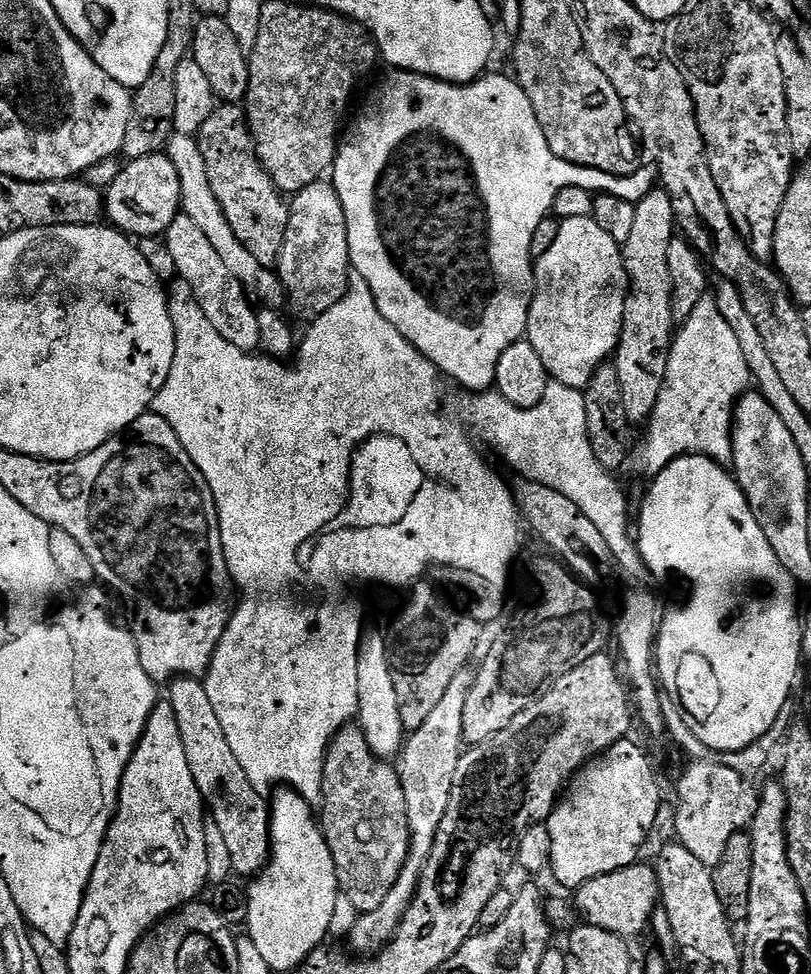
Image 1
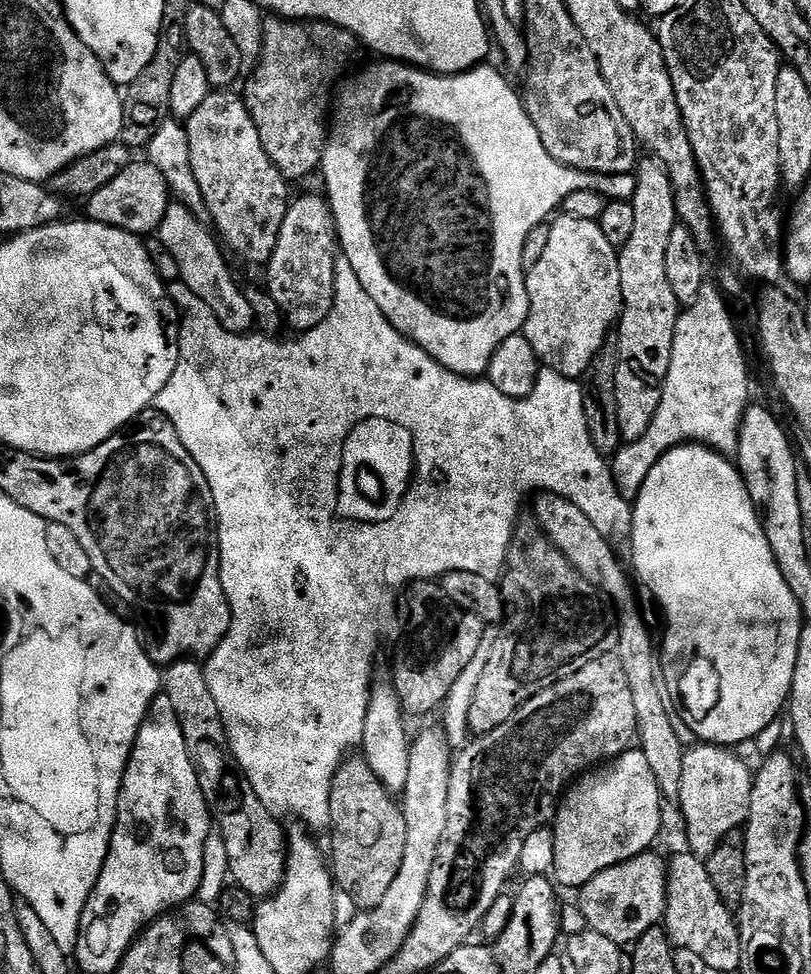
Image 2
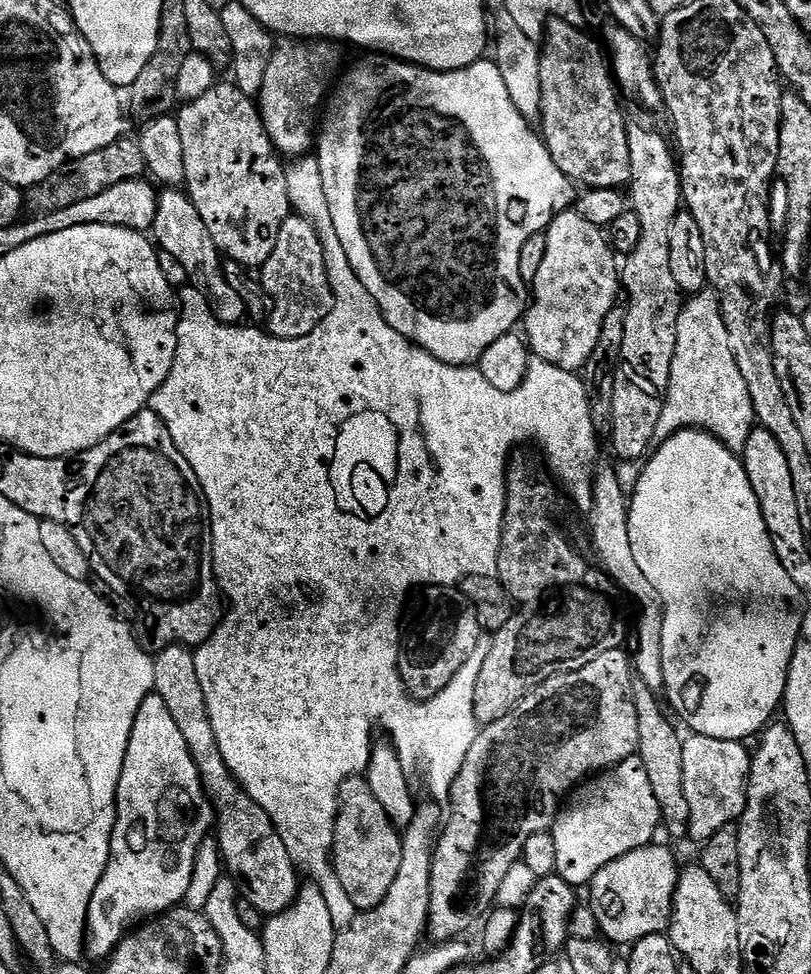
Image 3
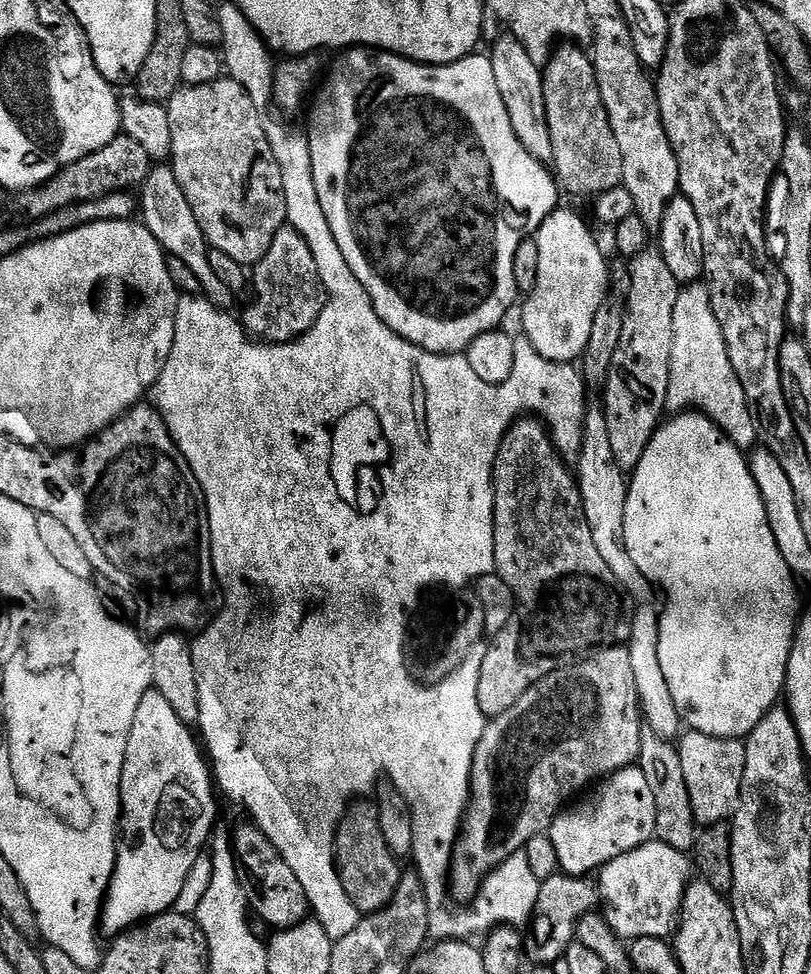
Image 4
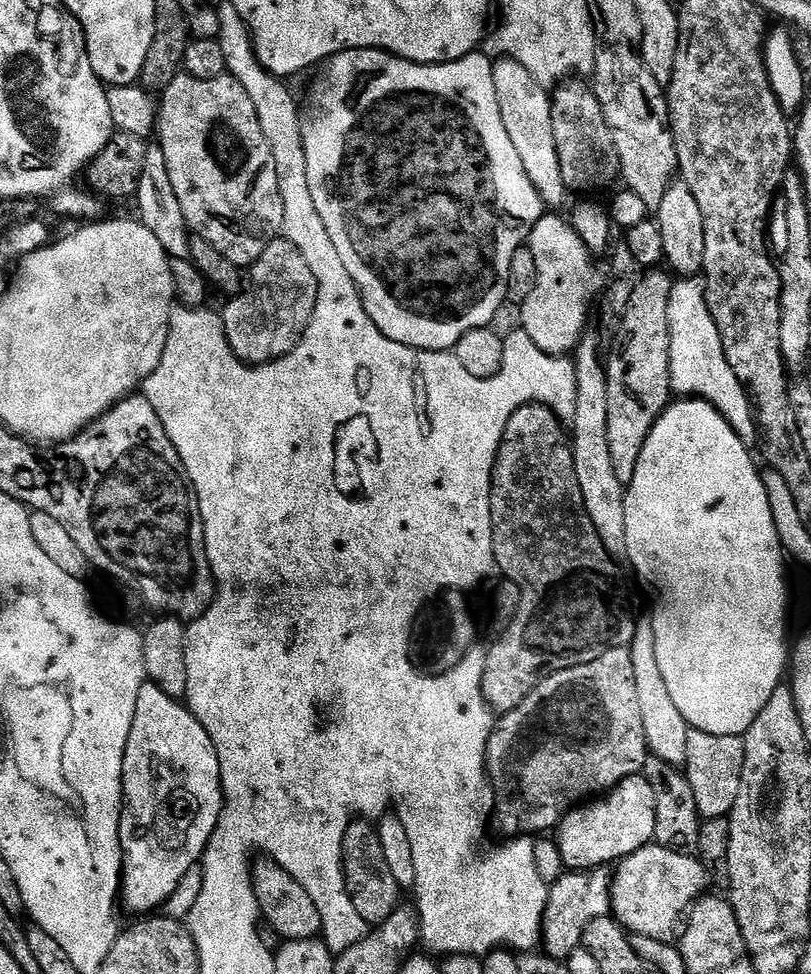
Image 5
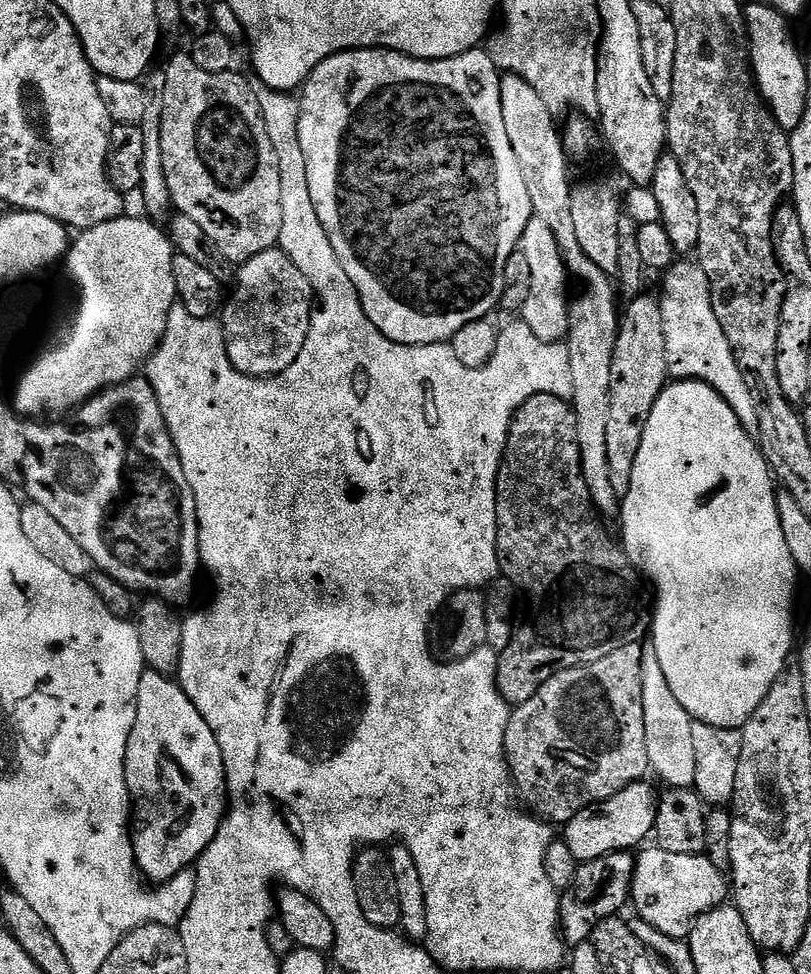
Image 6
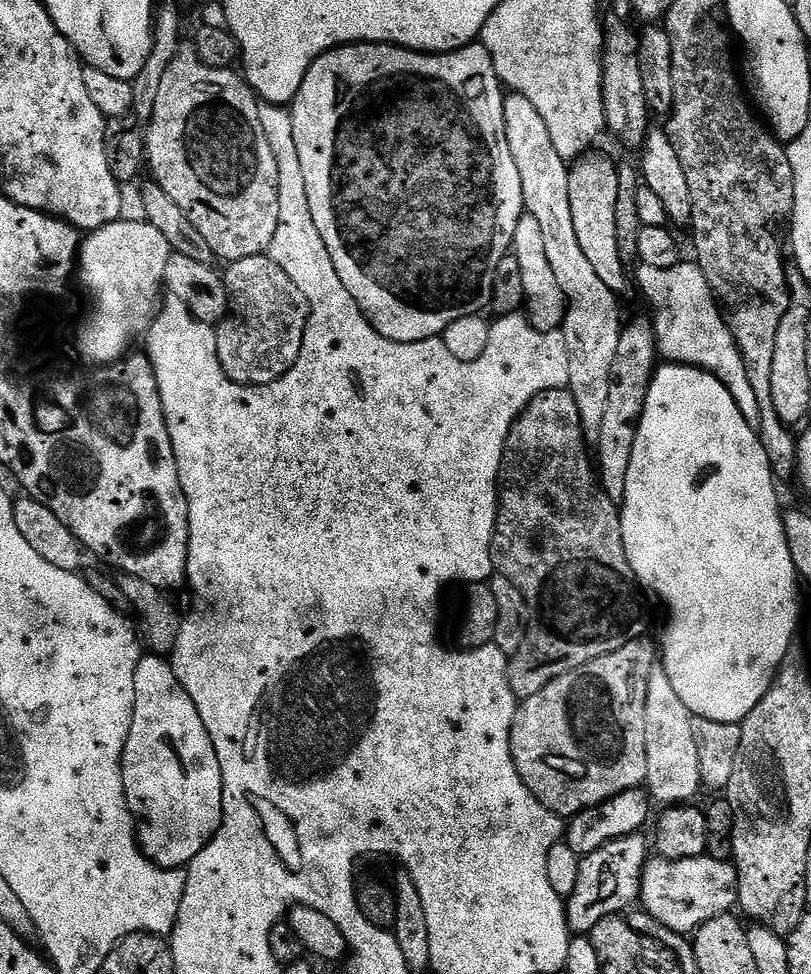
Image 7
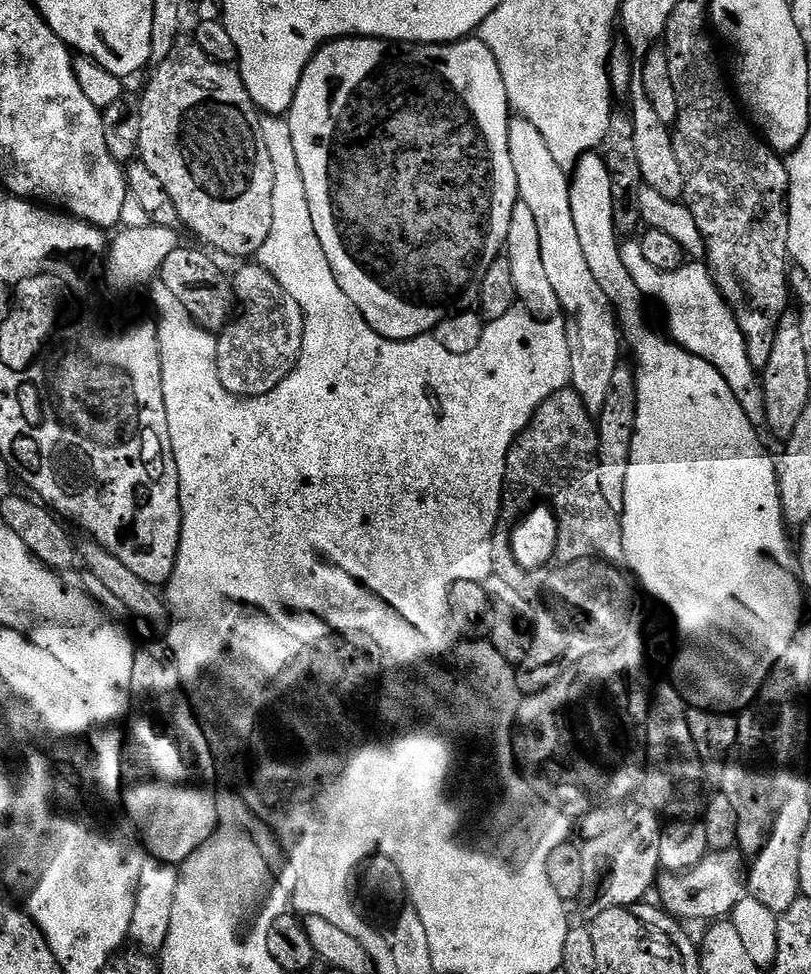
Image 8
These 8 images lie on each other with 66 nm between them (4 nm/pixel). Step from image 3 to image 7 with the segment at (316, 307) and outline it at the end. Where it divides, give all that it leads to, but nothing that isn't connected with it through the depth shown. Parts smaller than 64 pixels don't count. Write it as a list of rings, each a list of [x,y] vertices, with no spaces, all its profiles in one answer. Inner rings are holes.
[[[267,254],[233,260],[225,268],[228,269],[223,269],[222,275],[230,311],[216,328],[218,358],[222,362],[222,370],[226,370],[231,380],[257,388],[282,378],[294,366],[306,334],[308,303],[300,287],[290,282],[290,274],[286,274],[286,270],[282,270],[282,266],[278,266],[278,262]]]

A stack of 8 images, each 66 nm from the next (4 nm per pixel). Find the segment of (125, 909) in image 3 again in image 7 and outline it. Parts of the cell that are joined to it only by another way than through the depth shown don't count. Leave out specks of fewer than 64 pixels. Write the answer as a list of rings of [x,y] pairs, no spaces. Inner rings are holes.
[[[141,655],[134,674],[134,694],[134,718],[120,759],[128,809],[134,817],[141,852],[161,870],[180,870],[216,837],[216,831],[224,821],[218,754],[214,754],[214,742],[210,742],[210,734],[206,734],[206,726],[202,726],[202,718],[190,694],[186,694],[171,663],[163,655]]]

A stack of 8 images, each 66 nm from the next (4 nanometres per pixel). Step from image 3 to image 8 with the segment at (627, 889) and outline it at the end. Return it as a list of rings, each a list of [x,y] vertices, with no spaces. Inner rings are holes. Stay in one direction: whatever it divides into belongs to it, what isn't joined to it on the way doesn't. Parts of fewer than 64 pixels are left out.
[[[731,848],[725,852],[712,852],[697,868],[686,872],[665,871],[658,880],[659,903],[665,912],[681,922],[708,920],[720,922],[731,917],[734,906],[746,895],[746,857]]]

